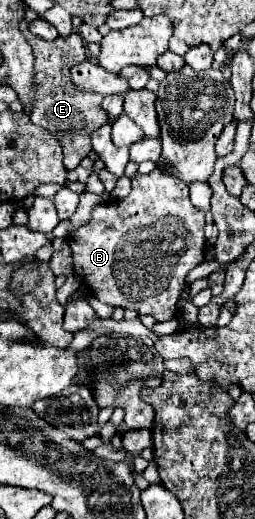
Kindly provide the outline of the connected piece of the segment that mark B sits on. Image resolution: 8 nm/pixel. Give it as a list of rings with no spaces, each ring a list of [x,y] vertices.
[[[155,169],[149,175],[135,173],[133,189],[125,199],[101,203],[93,207],[91,221],[81,225],[69,235],[69,247],[73,255],[73,271],[87,283],[93,295],[109,305],[135,309],[141,315],[147,313],[155,321],[167,321],[177,315],[177,301],[185,285],[187,273],[203,261],[205,253],[205,211],[197,209],[189,201],[189,187],[163,169]]]

